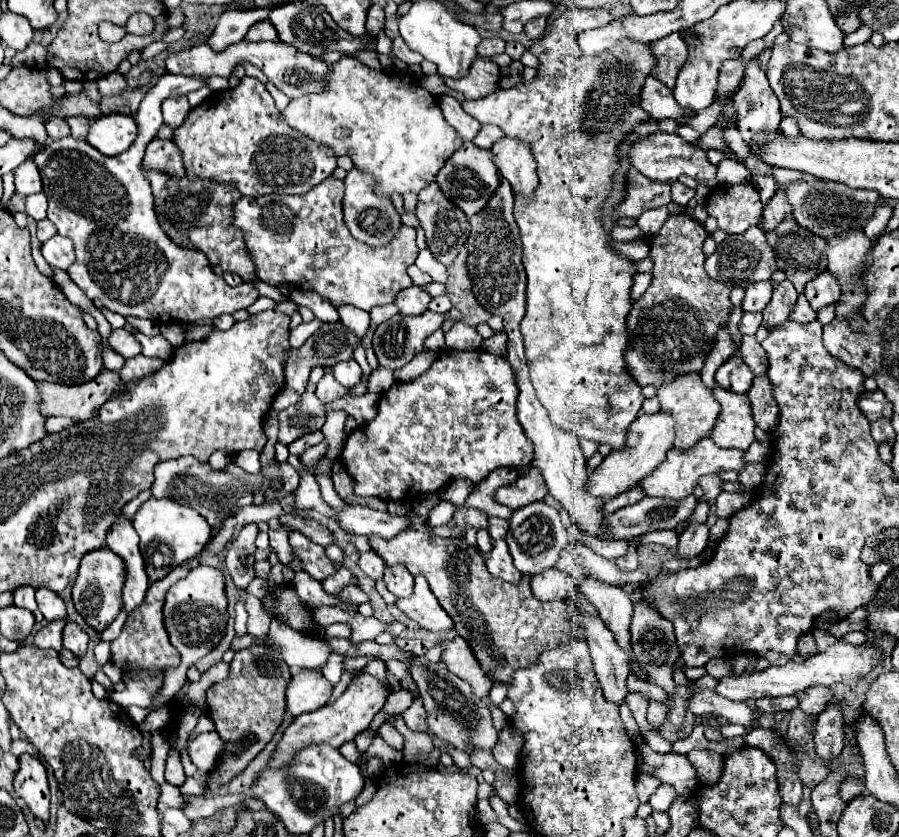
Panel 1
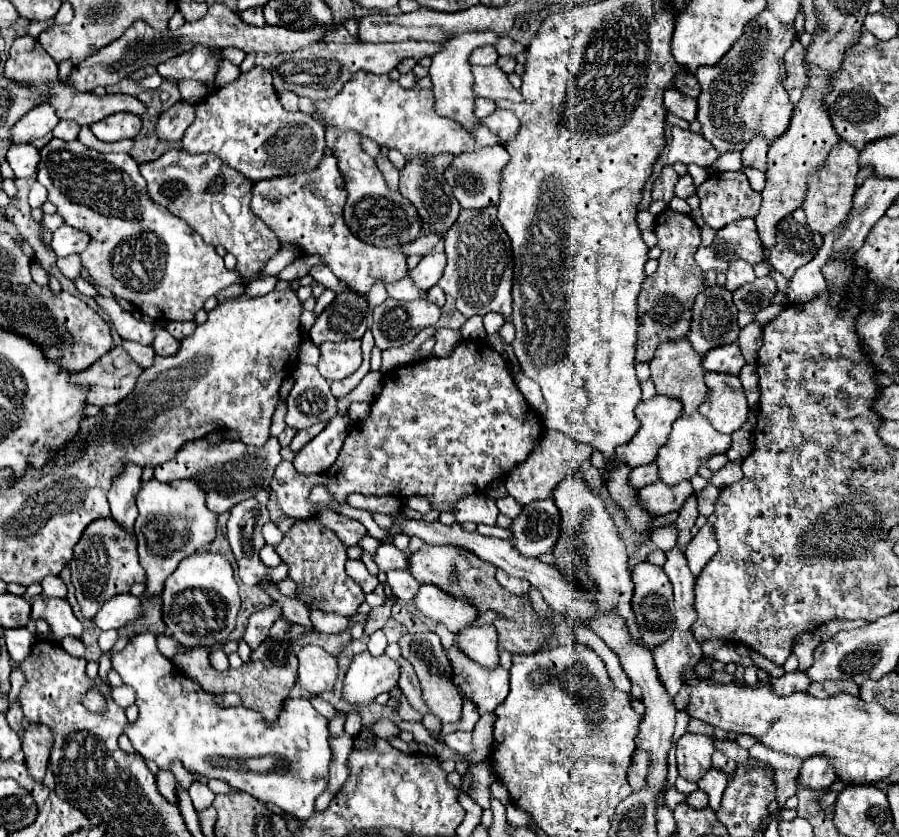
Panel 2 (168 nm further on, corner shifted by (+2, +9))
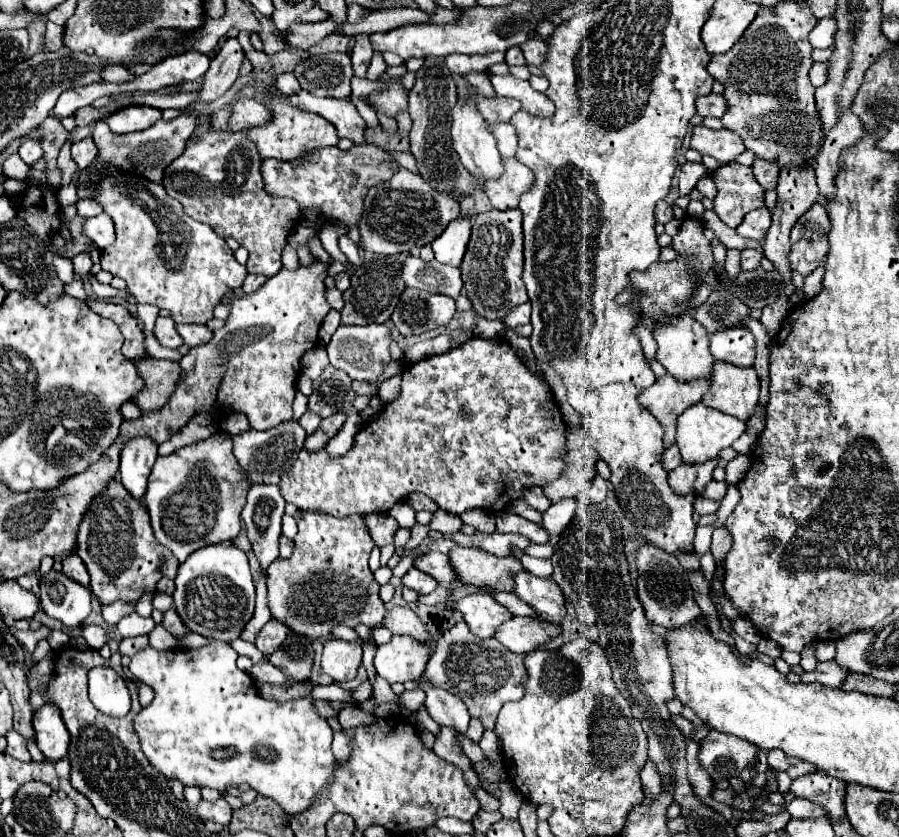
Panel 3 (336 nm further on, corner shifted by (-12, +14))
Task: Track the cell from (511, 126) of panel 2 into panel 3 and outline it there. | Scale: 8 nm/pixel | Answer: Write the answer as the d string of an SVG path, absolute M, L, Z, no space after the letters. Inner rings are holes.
M478 95L478 109L488 123L498 123L498 121L510 121L510 117L520 109L520 103L510 97Z

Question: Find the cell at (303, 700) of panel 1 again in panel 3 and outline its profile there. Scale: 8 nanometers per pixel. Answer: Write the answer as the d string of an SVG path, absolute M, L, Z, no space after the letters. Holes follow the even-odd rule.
M328 639L322 653L322 669L336 683L350 681L362 663L362 645L342 639Z

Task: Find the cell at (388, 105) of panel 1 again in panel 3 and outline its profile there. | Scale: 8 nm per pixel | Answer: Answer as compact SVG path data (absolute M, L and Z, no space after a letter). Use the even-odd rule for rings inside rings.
M392 79L386 91L372 93L370 95L370 105L376 111L384 111L386 115L396 117L400 109L408 109L408 91L398 83L398 79Z

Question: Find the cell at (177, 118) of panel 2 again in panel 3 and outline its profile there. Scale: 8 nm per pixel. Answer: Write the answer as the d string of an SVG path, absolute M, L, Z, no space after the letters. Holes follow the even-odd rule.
M226 39L214 61L210 63L210 69L204 75L204 87L198 91L198 105L210 103L218 99L224 91L232 87L232 83L238 77L240 65L244 61L244 51L238 43L238 39Z

